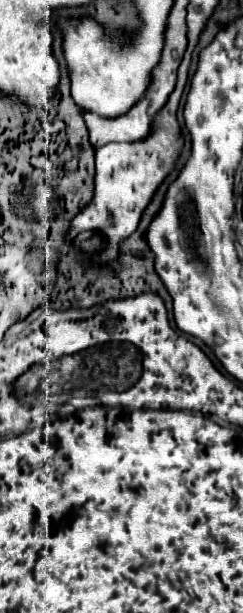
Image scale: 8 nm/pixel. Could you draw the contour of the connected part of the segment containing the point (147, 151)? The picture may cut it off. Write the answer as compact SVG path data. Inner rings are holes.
M178 73L178 81L174 91L170 93L166 105L162 111L158 111L150 123L150 135L138 143L106 143L102 147L96 147L96 191L94 199L88 207L84 207L74 219L70 229L70 239L74 239L80 231L100 231L108 235L108 241L112 243L106 251L102 251L102 261L110 261L116 257L118 241L132 235L138 227L140 215L148 201L152 199L152 193L162 183L162 179L172 171L176 155L182 147L180 137L180 125L176 121L176 111L180 103L180 95L184 91L186 73Z

